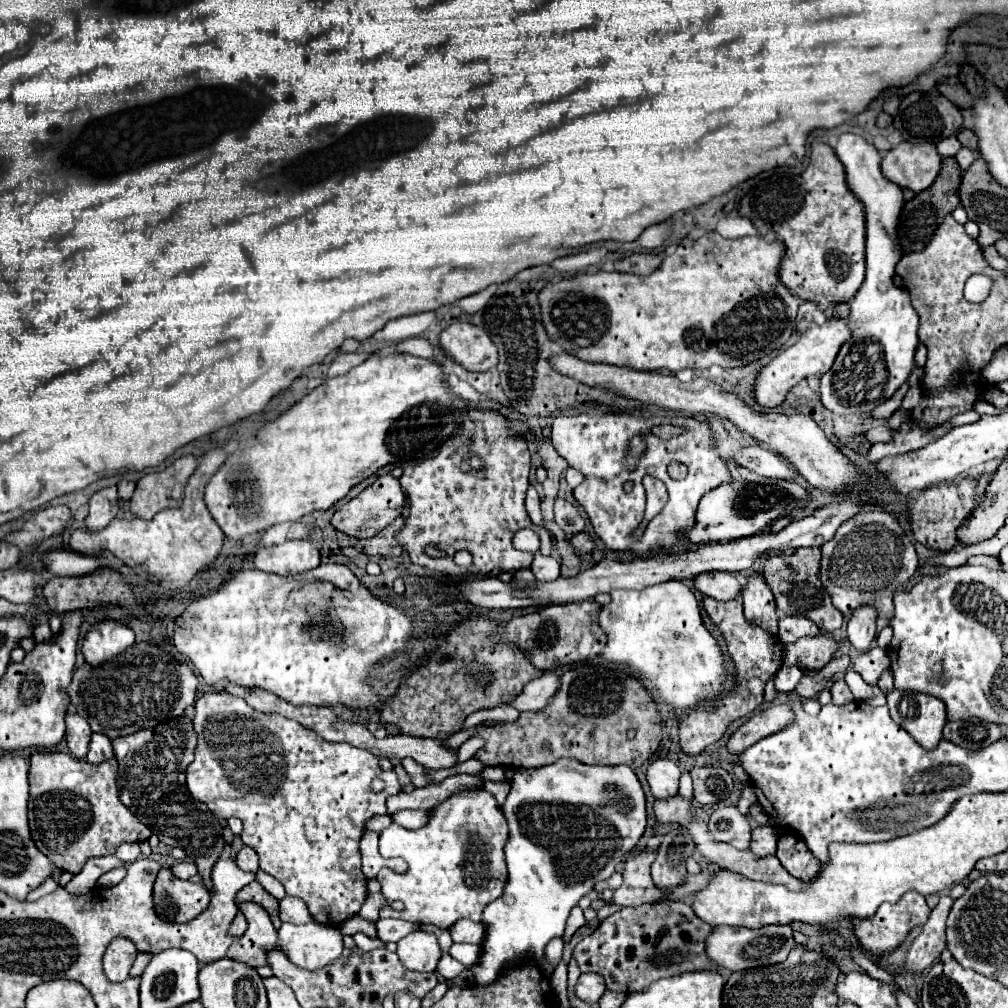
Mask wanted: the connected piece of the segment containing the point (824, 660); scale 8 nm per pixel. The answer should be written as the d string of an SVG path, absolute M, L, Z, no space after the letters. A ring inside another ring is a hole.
M830 634L804 638L804 640L798 640L796 644L786 644L784 664L818 672L834 658L834 654L838 652L838 646L840 646L840 640L832 638Z

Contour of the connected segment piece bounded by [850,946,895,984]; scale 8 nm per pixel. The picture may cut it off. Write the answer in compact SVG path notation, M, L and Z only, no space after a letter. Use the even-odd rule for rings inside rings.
M850 946L852 959L872 978L884 982L886 984L894 984L894 977L886 970L880 968L876 963L868 959L862 952Z

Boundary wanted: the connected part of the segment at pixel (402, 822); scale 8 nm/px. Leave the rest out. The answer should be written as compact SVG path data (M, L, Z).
M400 810L396 814L392 814L392 822L396 822L398 826L404 826L408 830L420 828L422 824L426 824L428 812L420 812L420 810Z

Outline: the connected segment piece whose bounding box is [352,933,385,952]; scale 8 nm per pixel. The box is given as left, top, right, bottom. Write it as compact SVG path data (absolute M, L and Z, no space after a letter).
M356 933L352 937L358 948L366 952L385 947L385 943L382 942L379 938L371 939L362 933Z

